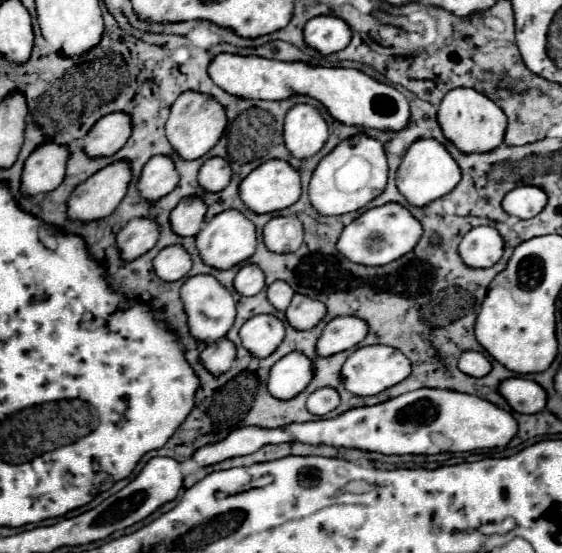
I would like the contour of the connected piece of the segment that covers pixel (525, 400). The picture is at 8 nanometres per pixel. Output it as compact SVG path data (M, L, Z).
M522 377L504 379L498 387L498 393L516 413L538 413L546 405L544 389L538 383Z

